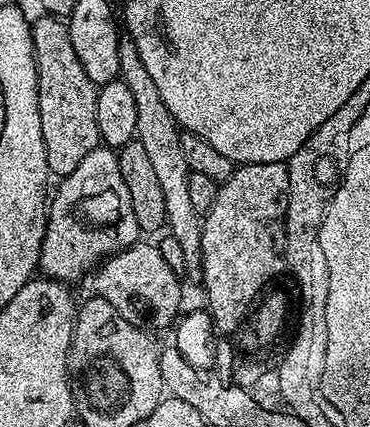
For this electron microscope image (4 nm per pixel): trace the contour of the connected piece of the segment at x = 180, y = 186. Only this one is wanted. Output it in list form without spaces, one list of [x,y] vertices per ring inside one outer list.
[[[122,33],[118,42],[118,62],[120,79],[136,101],[136,141],[141,143],[156,172],[157,181],[164,193],[167,228],[170,237],[177,240],[181,247],[183,267],[186,273],[198,275],[202,271],[203,253],[201,252],[202,215],[193,207],[193,200],[189,193],[190,170],[185,161],[185,152],[182,151],[181,131],[172,118],[172,114],[165,107],[161,92],[157,92],[157,84],[149,77],[145,64],[138,55],[137,46],[127,33]]]

